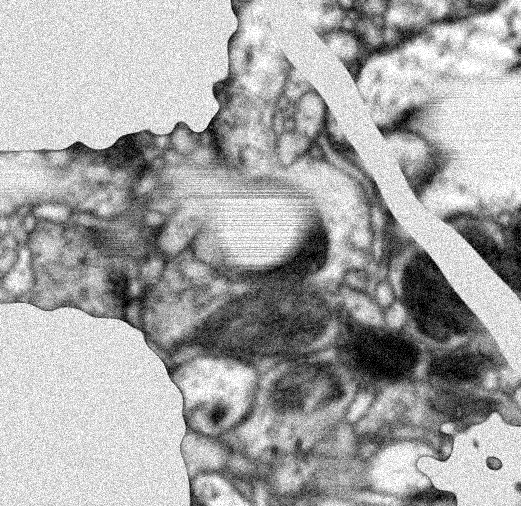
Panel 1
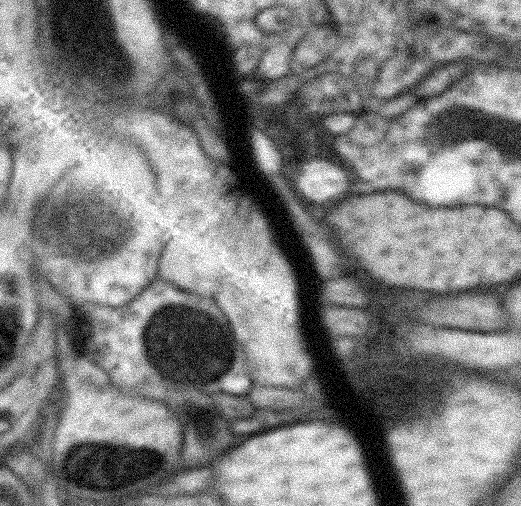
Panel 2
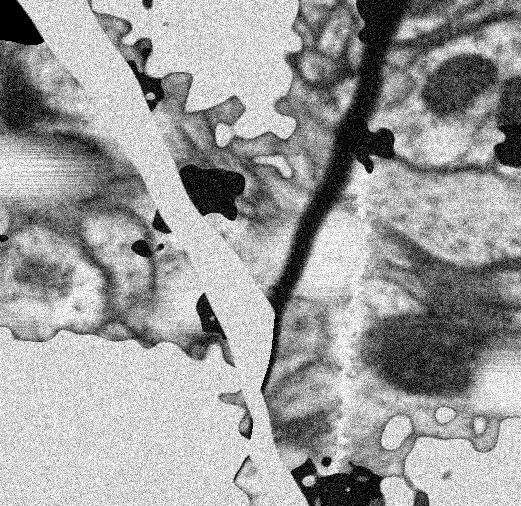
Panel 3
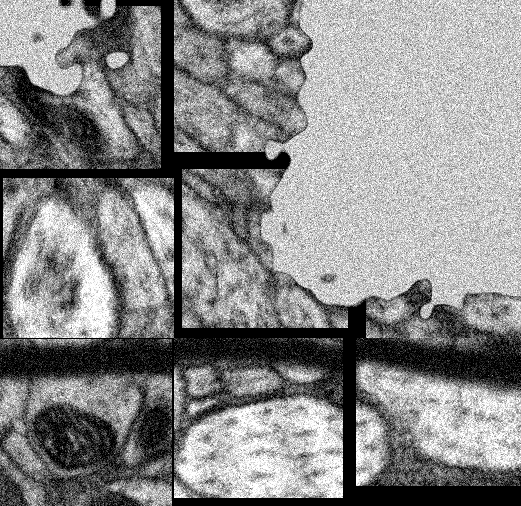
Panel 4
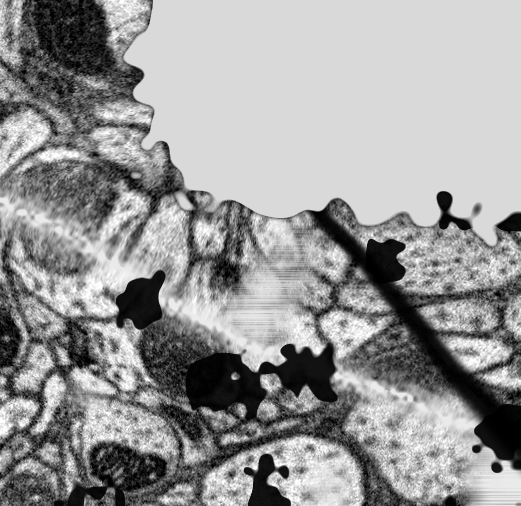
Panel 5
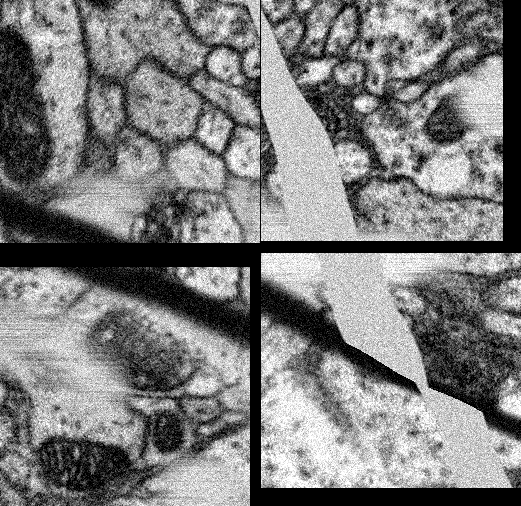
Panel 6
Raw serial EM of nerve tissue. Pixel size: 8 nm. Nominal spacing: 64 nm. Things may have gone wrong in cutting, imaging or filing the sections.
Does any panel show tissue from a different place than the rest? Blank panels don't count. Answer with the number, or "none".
1

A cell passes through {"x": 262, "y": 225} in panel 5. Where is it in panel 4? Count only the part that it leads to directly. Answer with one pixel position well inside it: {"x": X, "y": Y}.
{"x": 294, "y": 310}

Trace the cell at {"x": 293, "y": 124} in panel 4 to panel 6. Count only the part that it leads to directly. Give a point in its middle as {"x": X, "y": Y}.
{"x": 234, "y": 101}

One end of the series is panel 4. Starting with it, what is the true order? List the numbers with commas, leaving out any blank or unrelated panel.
4, 3, 6, 2, 5

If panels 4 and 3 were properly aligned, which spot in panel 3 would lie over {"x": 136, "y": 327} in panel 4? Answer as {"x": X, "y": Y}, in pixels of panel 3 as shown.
{"x": 119, "y": 308}

